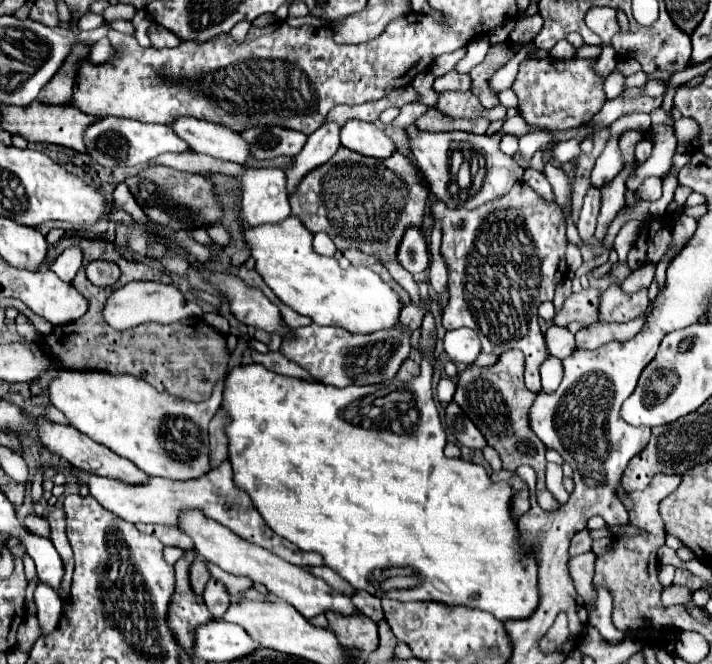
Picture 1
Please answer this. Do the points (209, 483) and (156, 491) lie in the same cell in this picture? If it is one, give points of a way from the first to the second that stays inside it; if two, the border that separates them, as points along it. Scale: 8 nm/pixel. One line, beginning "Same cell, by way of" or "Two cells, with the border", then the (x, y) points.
Same cell, by way of (182, 487)

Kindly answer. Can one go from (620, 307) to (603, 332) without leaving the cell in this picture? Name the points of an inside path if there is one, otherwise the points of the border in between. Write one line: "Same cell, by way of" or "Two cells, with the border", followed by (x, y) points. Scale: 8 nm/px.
Two cells, with the border (599, 321), (609, 323), (626, 323), (630, 322), (630, 320), (634, 320), (634, 318), (645, 316)

